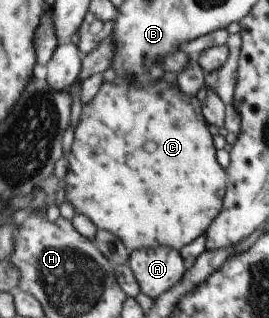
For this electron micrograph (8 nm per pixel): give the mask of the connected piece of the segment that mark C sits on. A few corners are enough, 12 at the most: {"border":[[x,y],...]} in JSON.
{"border":[[102,83],[64,198],[129,253],[222,209],[196,98]]}

